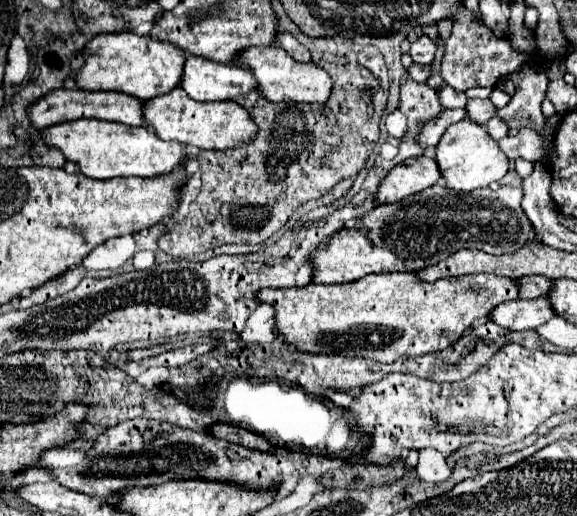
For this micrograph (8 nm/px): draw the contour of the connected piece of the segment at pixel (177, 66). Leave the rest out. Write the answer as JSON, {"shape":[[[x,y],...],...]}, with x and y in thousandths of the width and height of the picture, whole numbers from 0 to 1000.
{"shape":[[[232,62],[173,66],[149,85],[139,109],[146,124],[132,136],[132,171],[153,178],[211,178],[239,194],[260,194],[305,171],[319,132],[319,101],[312,93],[256,70],[236,70]]]}

